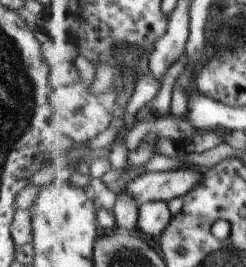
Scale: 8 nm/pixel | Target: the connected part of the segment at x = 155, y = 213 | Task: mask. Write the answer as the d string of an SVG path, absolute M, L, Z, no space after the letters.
M146 202L139 205L138 230L152 241L158 241L173 220L166 202Z

